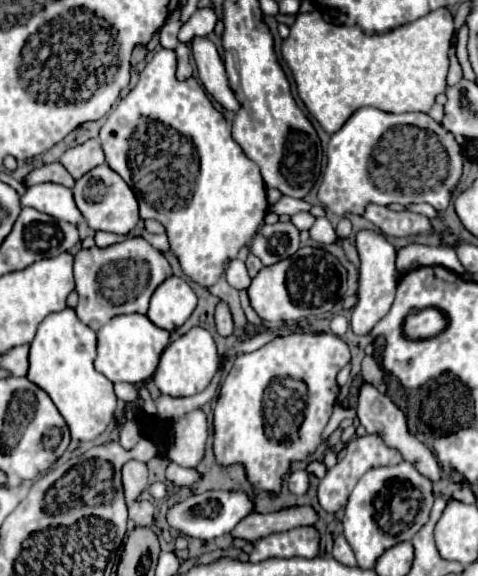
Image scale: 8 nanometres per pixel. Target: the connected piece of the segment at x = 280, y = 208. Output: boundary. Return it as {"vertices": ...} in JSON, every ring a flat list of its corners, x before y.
{"vertices":[[283,196,277,204,273,204,271,206,271,212,275,212,275,214,287,214,287,216,293,216,293,214,297,214,297,212,301,212,301,210,309,210,311,208,311,204,307,204,305,200,297,200,297,198,289,198,289,196]]}

